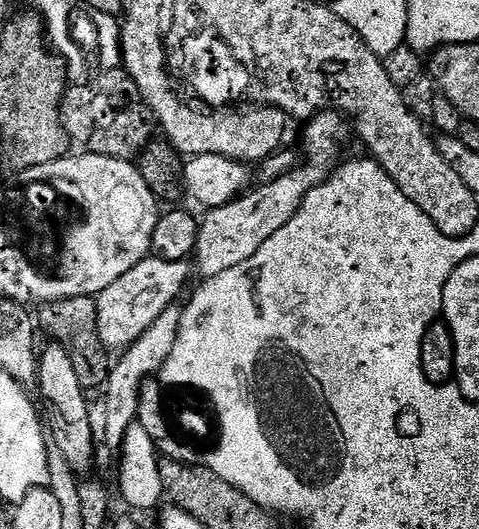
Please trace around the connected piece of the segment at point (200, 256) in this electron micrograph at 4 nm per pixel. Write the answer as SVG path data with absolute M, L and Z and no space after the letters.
M328 109L306 120L304 127L307 127L303 131L303 151L307 154L304 163L302 160L289 173L264 182L264 187L252 186L239 198L230 199L220 207L210 208L204 214L207 216L202 216L193 267L198 274L199 271L203 274L204 280L217 277L217 273L225 273L225 269L233 269L233 265L241 265L241 261L249 261L249 257L253 257L253 253L257 253L257 249L261 249L261 245L265 245L265 241L269 241L277 229L281 229L294 217L307 194L331 178L340 162L343 142L347 139L348 120L340 112Z

